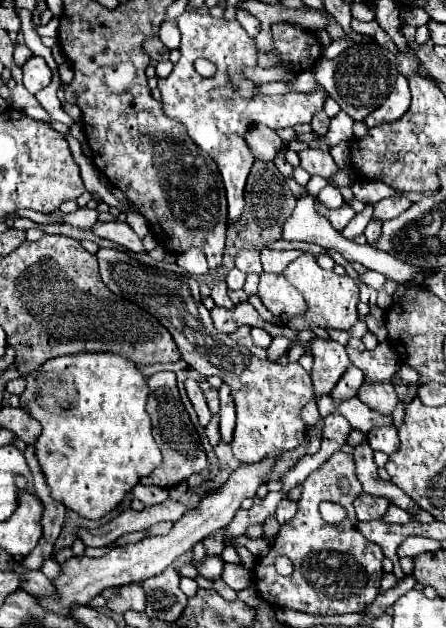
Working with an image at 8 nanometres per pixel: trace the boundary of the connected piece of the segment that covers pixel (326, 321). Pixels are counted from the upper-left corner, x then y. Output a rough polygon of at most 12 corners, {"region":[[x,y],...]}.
{"region":[[297,257],[283,275],[309,305],[309,323],[347,331],[357,323],[359,287],[349,275]]}

